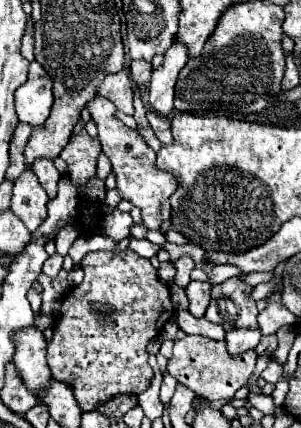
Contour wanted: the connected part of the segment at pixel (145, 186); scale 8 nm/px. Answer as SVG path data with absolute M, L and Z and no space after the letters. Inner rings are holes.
M96 96L92 102L88 102L88 112L92 120L98 126L98 138L102 142L102 152L110 158L112 170L116 174L116 186L124 200L130 200L134 206L142 208L142 224L148 226L148 230L160 230L162 220L170 220L170 206L168 198L176 192L178 182L172 174L160 172L154 164L156 154L146 146L142 136L136 130L130 130L124 126L114 114L116 106L108 102L104 96Z

